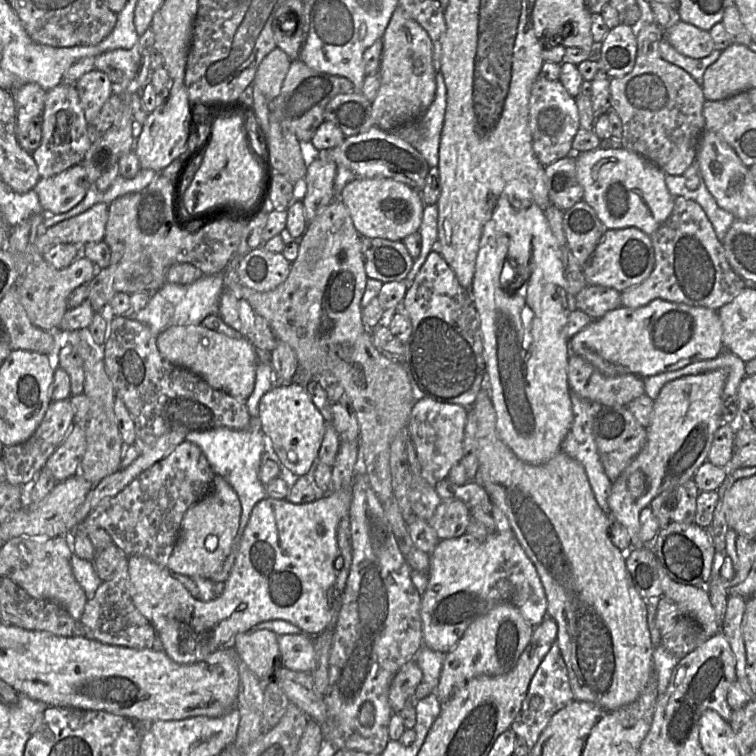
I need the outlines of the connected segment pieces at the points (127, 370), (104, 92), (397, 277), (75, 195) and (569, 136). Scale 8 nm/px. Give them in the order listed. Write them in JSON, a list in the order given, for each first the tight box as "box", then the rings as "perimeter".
[{"box":[104,314,251,453],"perimeter":[[[108,314],[104,343],[106,373],[134,422],[134,444],[139,453],[148,451],[160,436],[171,431],[207,431],[220,427],[244,430],[251,416],[245,401],[212,388],[190,370],[172,364],[159,352],[150,328],[125,315]]]},{"box":[75,69,115,128],"perimeter":[[[97,69],[85,73],[75,84],[87,124],[93,128],[102,106],[115,92],[109,76]]]},{"box":[361,236,413,283],"perimeter":[[[361,236],[361,250],[367,277],[383,283],[405,280],[413,266],[403,241]]]},{"box":[34,164,90,214],"perimeter":[[[77,164],[55,176],[40,177],[34,190],[46,214],[60,214],[81,202],[90,185],[84,167]]]},{"box":[529,75,580,166],"perimeter":[[[540,75],[537,77],[530,94],[529,121],[533,150],[544,166],[573,153],[572,142],[580,128],[579,114],[576,99],[559,80],[547,80]]]}]

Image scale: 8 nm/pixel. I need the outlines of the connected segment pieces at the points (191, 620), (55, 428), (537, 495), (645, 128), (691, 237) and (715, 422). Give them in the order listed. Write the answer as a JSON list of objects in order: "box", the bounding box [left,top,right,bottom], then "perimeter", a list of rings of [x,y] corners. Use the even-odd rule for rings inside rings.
[{"box":[127,485,352,664],"perimeter":[[[352,485],[341,490],[333,490],[323,494],[315,501],[308,503],[292,503],[287,499],[277,499],[265,497],[255,504],[253,507],[249,521],[247,522],[241,541],[239,550],[235,558],[235,562],[227,577],[222,593],[210,601],[202,601],[194,597],[186,587],[176,579],[172,572],[166,567],[159,565],[144,556],[132,555],[127,557],[128,575],[130,581],[130,595],[133,604],[137,610],[151,623],[160,641],[160,648],[175,662],[180,664],[192,664],[204,660],[217,649],[230,645],[235,635],[238,633],[247,632],[253,626],[267,620],[285,620],[297,626],[303,633],[310,636],[317,636],[322,633],[331,620],[331,608],[328,602],[328,591],[333,586],[337,571],[334,566],[335,559],[339,556],[339,548],[337,544],[337,526],[340,519],[349,514],[350,504],[352,500]],[[319,525],[324,526],[325,531],[319,534],[317,528]]]},{"box":[3,399,74,486],"perimeter":[[[70,399],[51,401],[41,423],[25,442],[4,446],[3,461],[7,482],[13,485],[29,486],[44,467],[46,460],[65,440],[74,423],[74,412]]]},{"box":[471,387,654,711],"perimeter":[[[483,387],[479,391],[471,407],[477,421],[476,443],[478,470],[476,478],[473,481],[484,487],[492,504],[499,507],[505,514],[512,532],[537,570],[547,599],[547,616],[553,618],[558,625],[556,640],[568,670],[568,677],[574,700],[590,702],[608,711],[617,710],[633,703],[643,693],[647,683],[654,676],[652,655],[653,645],[651,643],[650,631],[647,623],[646,600],[638,593],[627,570],[625,564],[626,552],[622,552],[611,542],[609,536],[609,516],[597,503],[584,467],[562,450],[548,462],[541,465],[533,465],[520,460],[502,441],[498,434],[496,428],[496,414],[487,387]]]},{"box":[610,22,705,175],"perimeter":[[[656,22],[637,27],[636,35],[637,56],[632,71],[610,80],[610,106],[622,122],[622,145],[655,163],[665,174],[682,175],[696,162],[698,145],[705,130],[703,89],[688,72],[661,57],[659,43],[664,37],[664,29]]]},{"box":[621,197,744,311],"perimeter":[[[675,197],[669,217],[650,235],[655,263],[649,277],[621,293],[621,306],[636,309],[655,299],[718,311],[742,289],[744,279],[730,266],[722,243],[701,206]]]},{"box":[607,369,727,548],"perimeter":[[[718,369],[697,375],[687,375],[666,383],[653,400],[650,425],[646,428],[647,439],[644,447],[633,461],[612,483],[607,502],[610,515],[627,530],[631,548],[650,546],[640,539],[640,511],[649,507],[650,502],[668,488],[693,479],[697,469],[707,460],[715,432],[722,424],[723,392],[727,378],[724,370]]]}]

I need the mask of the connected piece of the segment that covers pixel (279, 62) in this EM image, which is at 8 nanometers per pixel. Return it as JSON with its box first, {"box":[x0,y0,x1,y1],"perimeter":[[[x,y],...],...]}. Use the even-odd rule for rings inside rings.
{"box":[252,47,290,101],"perimeter":[[[275,47],[258,66],[252,84],[260,89],[268,101],[273,101],[279,95],[290,62],[287,54]]]}

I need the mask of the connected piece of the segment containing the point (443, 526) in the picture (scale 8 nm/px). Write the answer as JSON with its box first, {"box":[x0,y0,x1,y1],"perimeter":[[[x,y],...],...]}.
{"box":[429,500,470,540],"perimeter":[[[460,500],[442,501],[429,521],[439,540],[456,538],[466,533],[470,509]]]}

